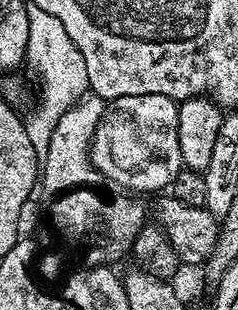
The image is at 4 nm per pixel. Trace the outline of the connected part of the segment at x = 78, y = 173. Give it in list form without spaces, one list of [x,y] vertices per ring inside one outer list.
[[[87,93],[57,119],[55,127],[49,132],[48,153],[41,161],[41,187],[55,191],[51,193],[62,193],[74,191],[76,187],[91,187],[95,182],[100,182],[100,173],[91,164],[91,142],[104,110],[105,101],[102,97]]]

